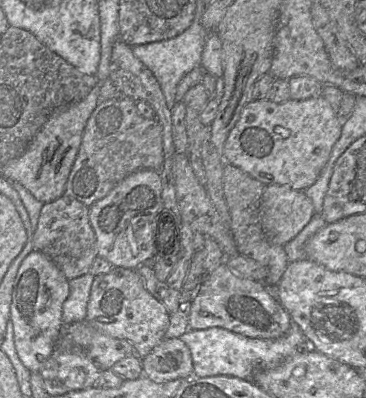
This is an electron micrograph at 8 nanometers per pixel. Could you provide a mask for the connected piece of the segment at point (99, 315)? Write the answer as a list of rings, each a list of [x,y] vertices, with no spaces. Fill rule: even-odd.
[[[113,267],[110,272],[95,276],[87,305],[86,321],[107,336],[129,341],[141,360],[165,338],[170,316],[165,305],[145,288],[135,269]]]

